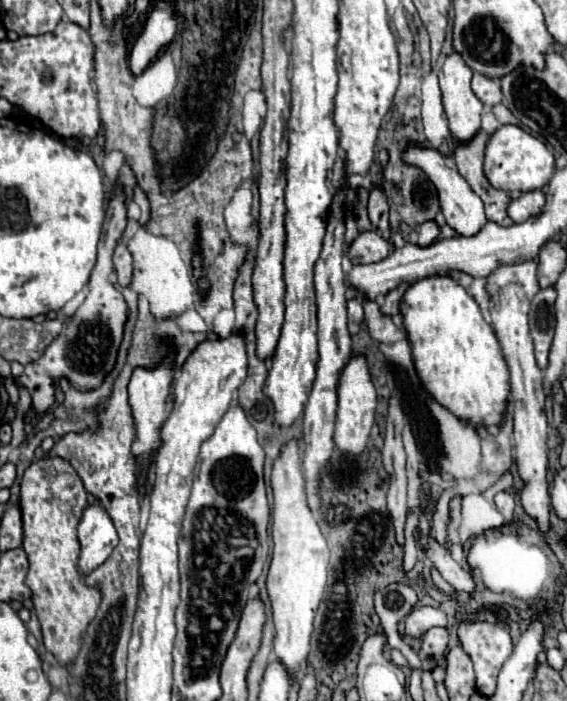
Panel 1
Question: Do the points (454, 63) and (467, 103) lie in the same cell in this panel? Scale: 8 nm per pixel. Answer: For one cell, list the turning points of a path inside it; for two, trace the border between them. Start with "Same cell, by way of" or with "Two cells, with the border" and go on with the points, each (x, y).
Same cell, by way of (460, 87)

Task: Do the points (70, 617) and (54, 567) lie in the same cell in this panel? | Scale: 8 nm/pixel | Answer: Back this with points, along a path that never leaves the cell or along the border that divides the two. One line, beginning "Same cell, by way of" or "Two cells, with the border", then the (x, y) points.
Same cell, by way of (57, 599)

